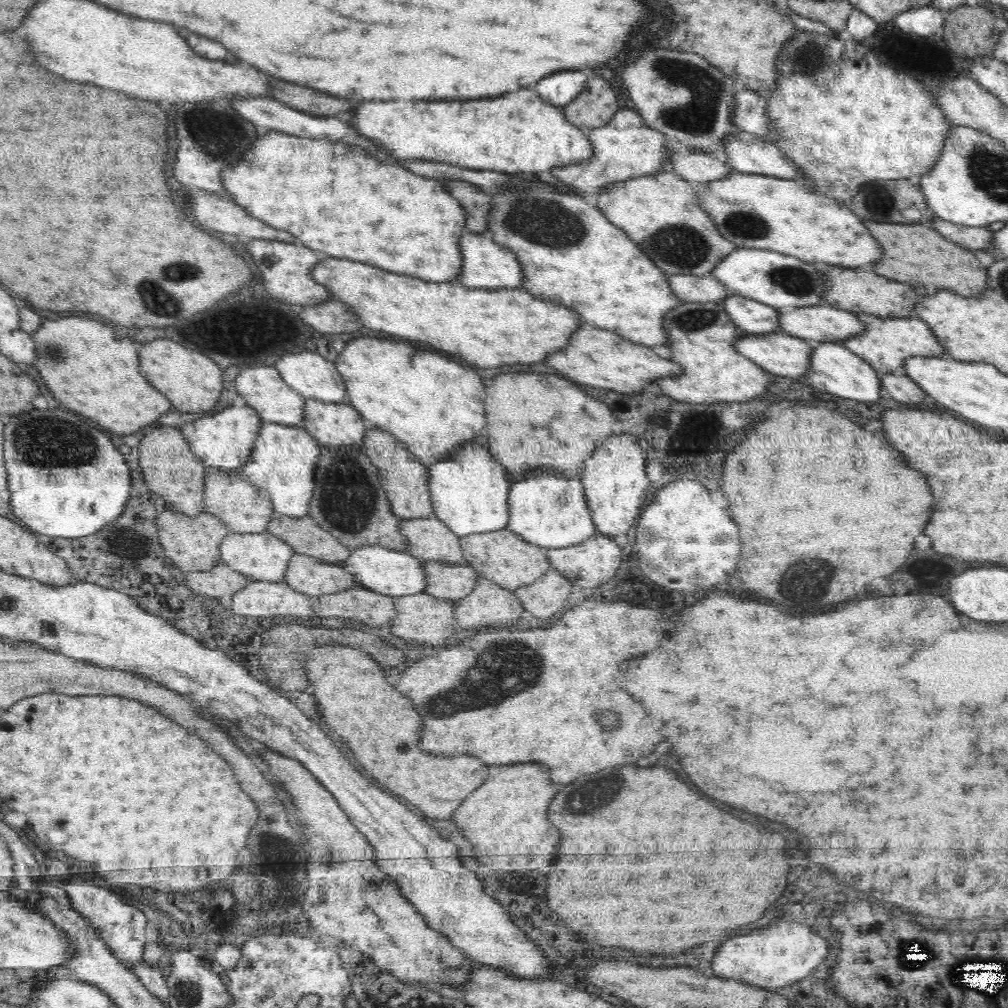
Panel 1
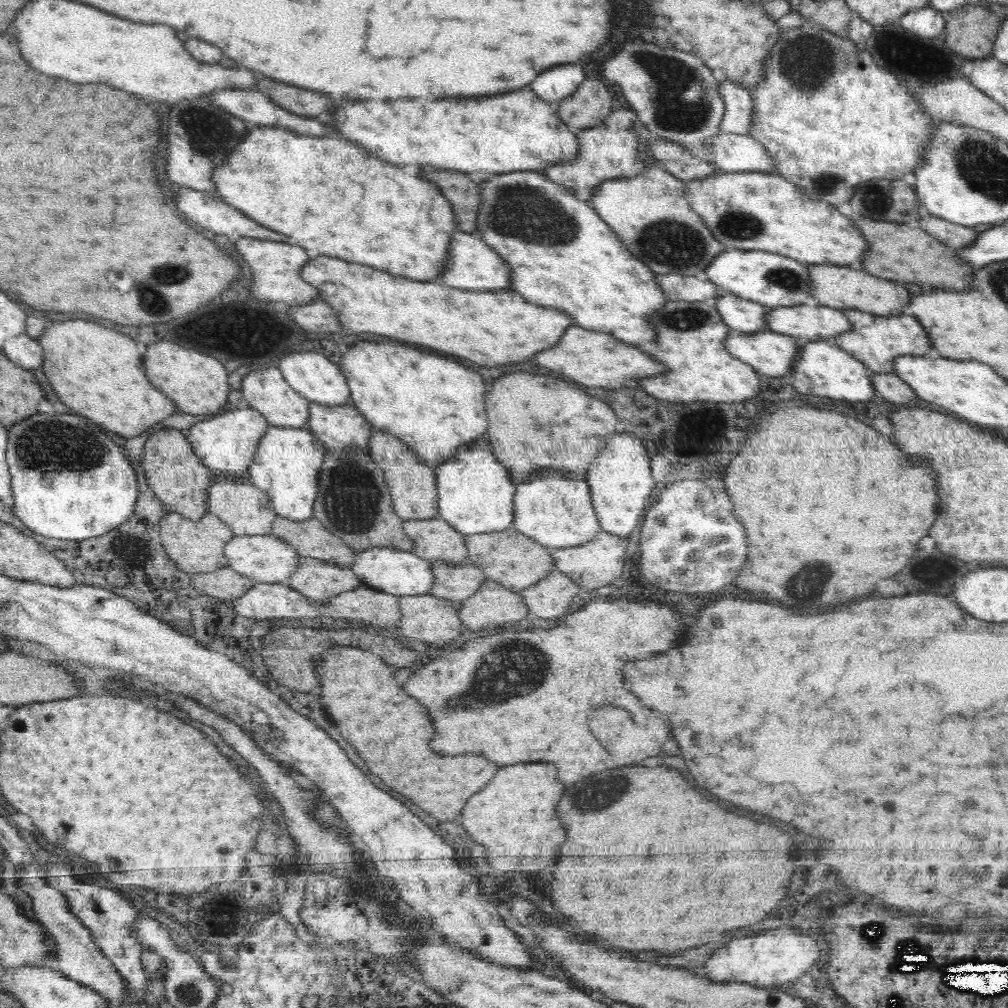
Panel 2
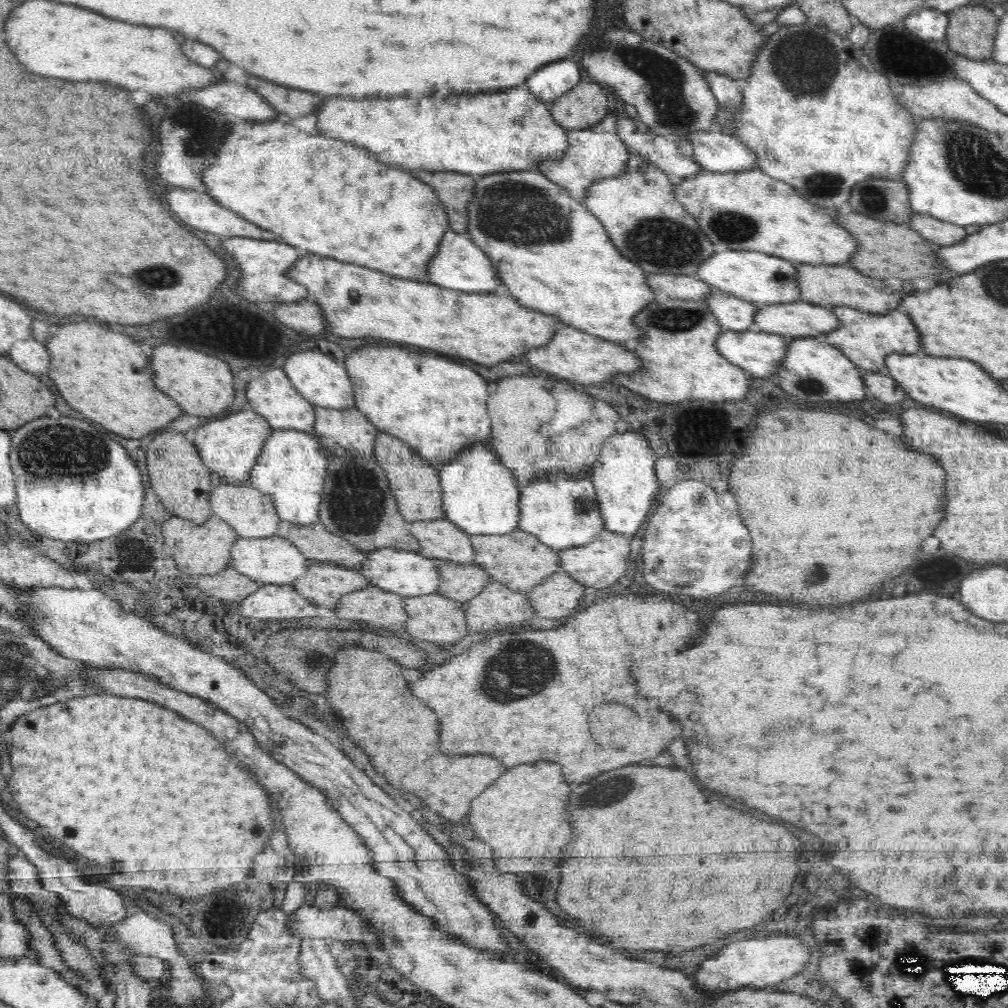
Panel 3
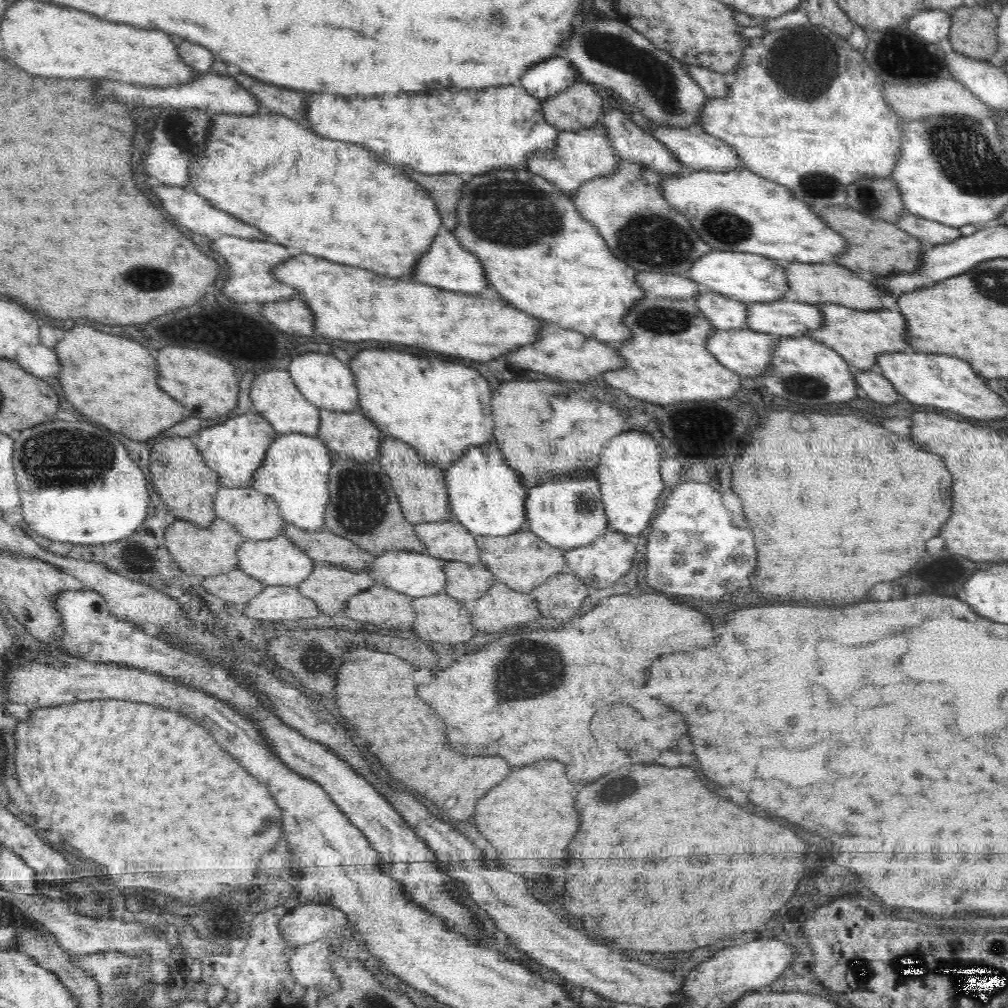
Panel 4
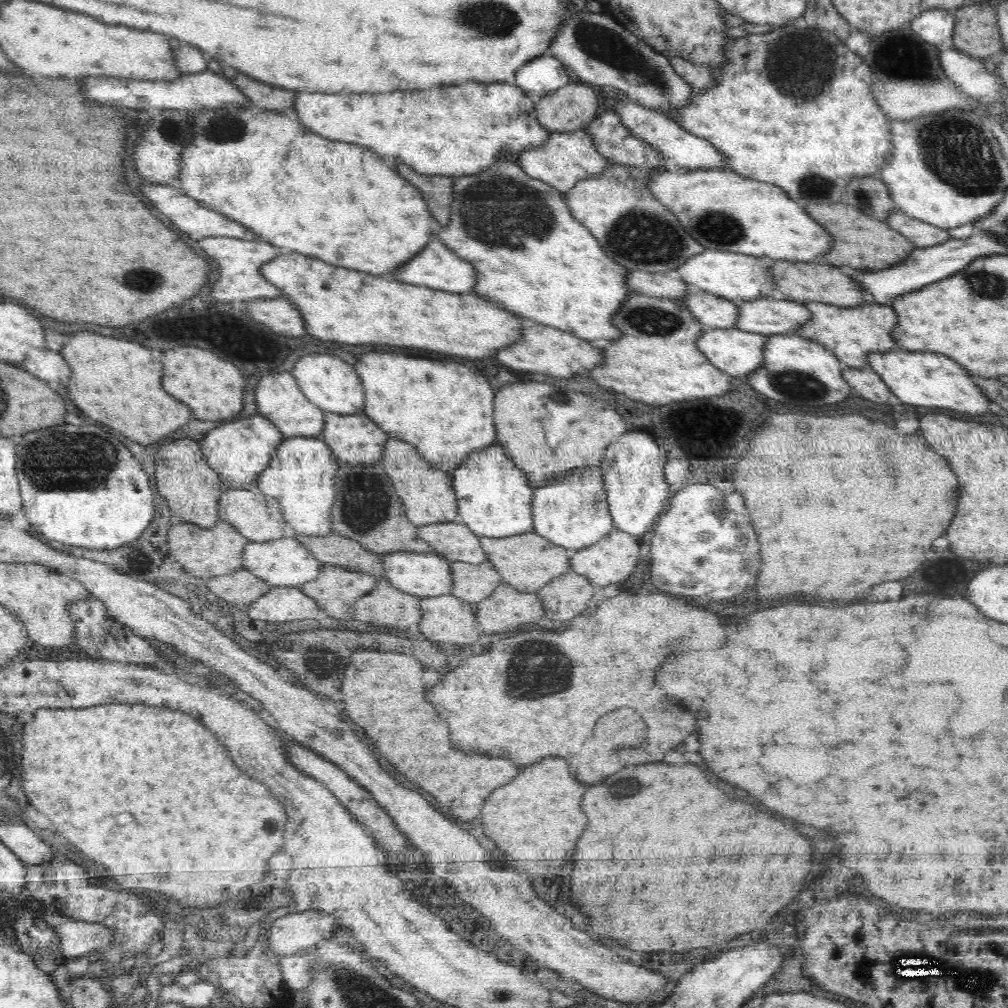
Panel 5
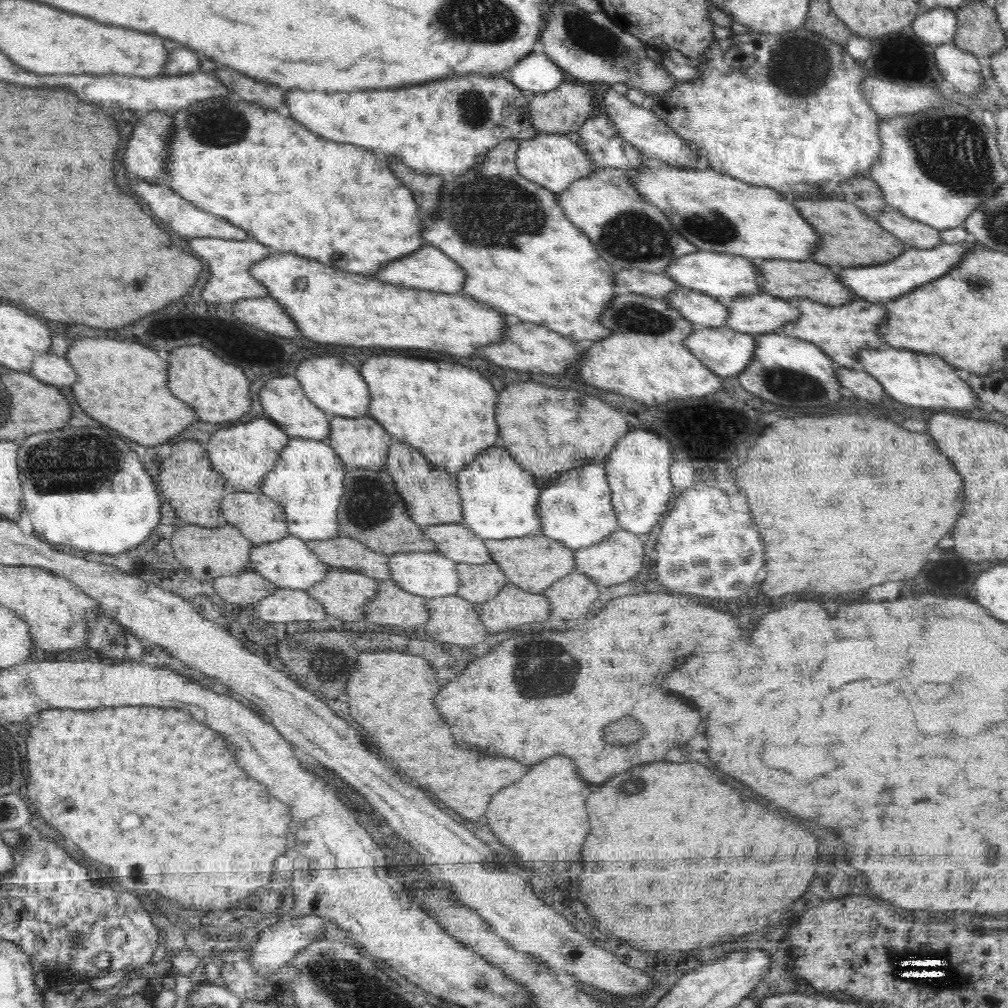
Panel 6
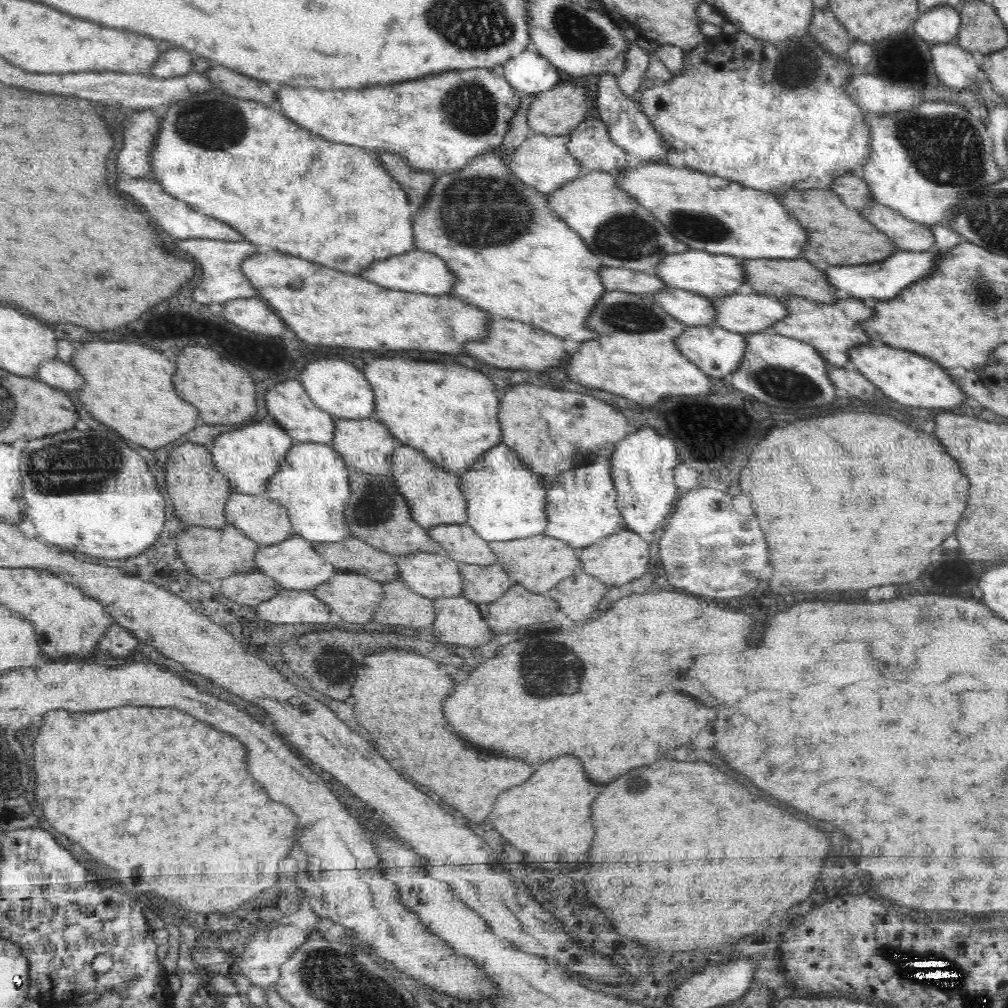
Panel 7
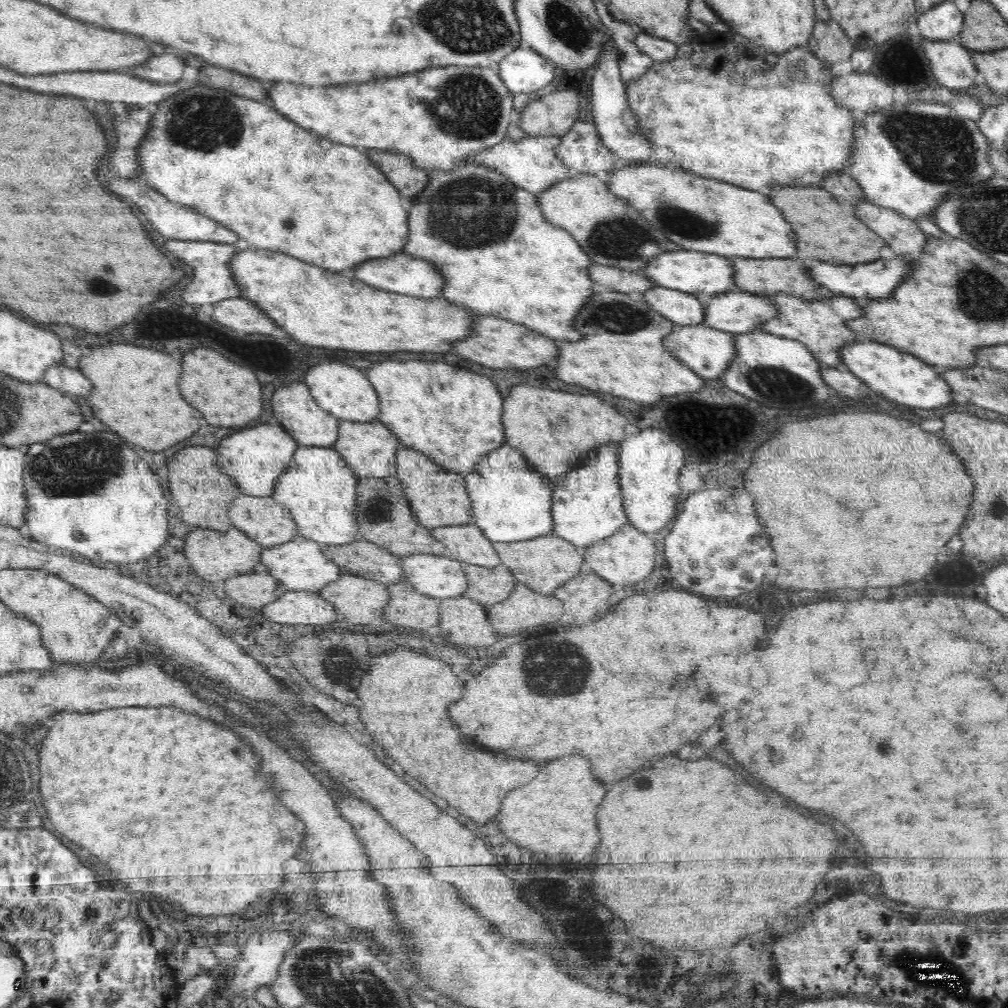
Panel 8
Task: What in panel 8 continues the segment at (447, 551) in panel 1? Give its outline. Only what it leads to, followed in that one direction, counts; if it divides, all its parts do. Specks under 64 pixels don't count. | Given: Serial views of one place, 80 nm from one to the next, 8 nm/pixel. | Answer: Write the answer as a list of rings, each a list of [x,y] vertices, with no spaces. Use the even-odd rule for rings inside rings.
[[[474,523],[434,528],[432,534],[448,548],[447,556],[462,564],[488,568],[501,564],[493,542]]]

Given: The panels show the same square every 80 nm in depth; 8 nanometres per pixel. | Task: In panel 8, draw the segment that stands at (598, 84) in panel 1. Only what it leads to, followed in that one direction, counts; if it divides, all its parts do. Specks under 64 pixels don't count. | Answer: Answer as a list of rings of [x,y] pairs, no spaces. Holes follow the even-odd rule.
[[[559,89],[551,94],[544,95],[540,98],[533,97],[533,101],[529,103],[519,114],[517,127],[524,131],[525,136],[562,136],[568,132],[576,120],[578,120],[578,112],[580,112],[580,96],[577,91],[572,89]]]

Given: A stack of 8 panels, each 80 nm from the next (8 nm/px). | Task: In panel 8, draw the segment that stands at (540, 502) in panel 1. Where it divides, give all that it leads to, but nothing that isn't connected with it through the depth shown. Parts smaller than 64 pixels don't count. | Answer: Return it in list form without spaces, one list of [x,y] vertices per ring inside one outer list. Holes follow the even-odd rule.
[[[617,443],[602,444],[600,448],[596,448],[594,456],[584,462],[584,466],[578,467],[578,480],[584,482],[582,492],[572,494],[566,484],[553,484],[550,508],[554,519],[552,534],[569,540],[582,550],[582,546],[590,546],[607,539],[628,524],[619,483],[618,450]]]

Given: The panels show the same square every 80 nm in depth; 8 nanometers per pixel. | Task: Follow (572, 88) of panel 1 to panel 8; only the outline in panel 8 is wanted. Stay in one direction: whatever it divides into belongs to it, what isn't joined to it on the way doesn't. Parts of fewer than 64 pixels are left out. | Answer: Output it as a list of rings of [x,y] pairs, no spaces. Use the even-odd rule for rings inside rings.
[[[518,47],[496,67],[510,93],[533,94],[554,80],[555,64],[533,48]]]

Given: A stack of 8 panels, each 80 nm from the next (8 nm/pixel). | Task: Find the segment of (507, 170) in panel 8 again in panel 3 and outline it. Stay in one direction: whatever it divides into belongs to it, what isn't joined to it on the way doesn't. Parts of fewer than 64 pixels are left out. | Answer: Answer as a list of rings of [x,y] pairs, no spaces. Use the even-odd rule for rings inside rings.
[[[612,112],[598,124],[588,129],[566,130],[568,148],[560,160],[540,161],[535,169],[537,175],[548,177],[553,183],[565,188],[572,198],[581,201],[588,187],[597,180],[618,176],[627,169],[629,150],[617,135],[617,115]]]

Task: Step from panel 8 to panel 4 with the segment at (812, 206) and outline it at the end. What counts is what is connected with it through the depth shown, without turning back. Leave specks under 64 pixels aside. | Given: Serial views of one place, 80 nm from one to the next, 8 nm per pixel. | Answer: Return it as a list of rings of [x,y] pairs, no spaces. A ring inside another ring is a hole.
[[[840,206],[824,208],[820,212],[820,218],[832,230],[836,230],[840,236],[844,236],[848,240],[848,246],[856,246],[856,248],[848,248],[844,254],[832,258],[832,260],[842,262],[840,266],[844,266],[848,270],[864,270],[864,272],[870,272],[874,276],[887,277],[892,272],[914,272],[921,263],[925,247],[917,238],[898,228],[895,223],[882,222],[876,218],[872,220],[856,210],[848,210],[848,208],[840,208]]]

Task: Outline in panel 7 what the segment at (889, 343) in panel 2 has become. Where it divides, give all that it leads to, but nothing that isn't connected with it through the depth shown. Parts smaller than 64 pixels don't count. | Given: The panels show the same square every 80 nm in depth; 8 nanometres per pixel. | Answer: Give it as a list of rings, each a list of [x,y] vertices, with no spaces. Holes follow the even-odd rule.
[[[798,296],[781,298],[781,300],[787,305],[788,315],[775,322],[769,331],[811,344],[830,366],[849,367],[848,351],[852,347],[872,344],[867,334],[859,327],[860,323],[876,314],[873,308],[876,301],[872,299],[840,296],[840,300],[832,304],[815,303]]]

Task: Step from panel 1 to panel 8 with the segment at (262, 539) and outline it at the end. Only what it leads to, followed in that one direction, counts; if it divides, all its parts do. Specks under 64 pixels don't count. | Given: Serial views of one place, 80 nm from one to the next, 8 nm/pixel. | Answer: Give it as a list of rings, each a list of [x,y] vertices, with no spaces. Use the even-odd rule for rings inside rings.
[[[296,536],[292,542],[273,547],[263,548],[259,568],[266,568],[268,572],[288,591],[310,591],[320,593],[320,590],[338,580],[343,571],[340,566],[334,564],[330,557],[320,549],[319,543],[308,540],[302,536]]]

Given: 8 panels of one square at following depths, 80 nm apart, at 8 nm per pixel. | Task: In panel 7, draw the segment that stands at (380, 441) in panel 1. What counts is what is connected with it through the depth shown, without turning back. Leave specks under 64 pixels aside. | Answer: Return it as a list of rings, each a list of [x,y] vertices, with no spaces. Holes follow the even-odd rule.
[[[396,446],[390,470],[398,492],[406,499],[412,519],[428,530],[440,524],[466,523],[466,497],[460,489],[459,474],[440,470],[426,455],[410,446]]]

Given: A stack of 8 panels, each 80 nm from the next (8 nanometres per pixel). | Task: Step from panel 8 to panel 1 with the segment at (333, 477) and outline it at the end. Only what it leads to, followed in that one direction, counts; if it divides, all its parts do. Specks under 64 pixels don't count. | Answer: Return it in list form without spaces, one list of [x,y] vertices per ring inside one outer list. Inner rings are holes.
[[[263,422],[248,462],[240,468],[243,478],[265,488],[270,495],[273,510],[292,518],[308,517],[308,504],[314,492],[314,472],[321,445],[301,426]]]

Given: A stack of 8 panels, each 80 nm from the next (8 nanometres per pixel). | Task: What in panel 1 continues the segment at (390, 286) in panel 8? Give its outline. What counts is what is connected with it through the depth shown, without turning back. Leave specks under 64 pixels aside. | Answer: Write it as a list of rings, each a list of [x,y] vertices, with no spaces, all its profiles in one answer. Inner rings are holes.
[[[490,232],[486,233],[488,236],[482,236],[482,234],[462,234],[460,236],[462,268],[459,275],[452,281],[468,288],[520,288],[523,282],[523,268],[520,266],[517,256],[514,256],[513,252],[507,248],[496,244],[495,240],[492,240]]]

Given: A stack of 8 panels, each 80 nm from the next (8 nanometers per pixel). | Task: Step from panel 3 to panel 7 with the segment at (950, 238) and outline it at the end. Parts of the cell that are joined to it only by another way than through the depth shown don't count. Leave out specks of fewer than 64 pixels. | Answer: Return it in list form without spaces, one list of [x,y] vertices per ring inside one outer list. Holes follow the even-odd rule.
[[[875,203],[868,206],[868,208],[860,210],[860,213],[862,213],[863,216],[868,216],[868,220],[878,230],[886,233],[892,239],[898,251],[908,250],[910,252],[922,252],[934,248],[934,235],[932,235],[932,232],[926,225],[910,220],[894,209]]]

